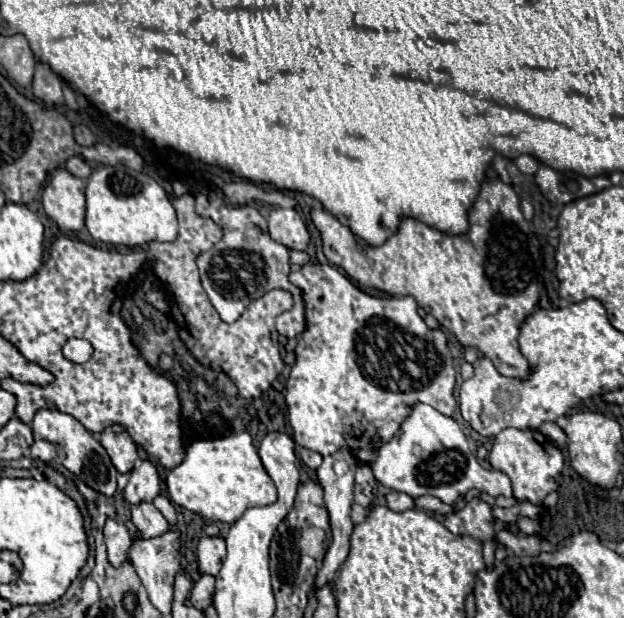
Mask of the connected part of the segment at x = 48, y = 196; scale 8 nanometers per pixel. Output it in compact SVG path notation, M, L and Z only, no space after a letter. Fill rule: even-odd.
M56 168L42 192L42 204L62 230L80 230L84 226L84 180L66 168Z

